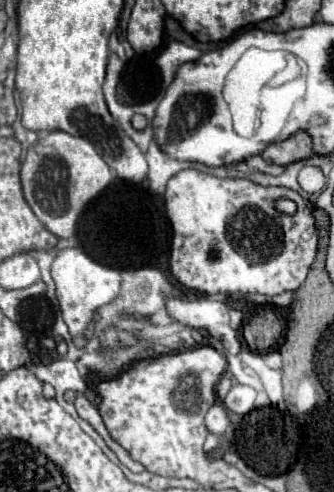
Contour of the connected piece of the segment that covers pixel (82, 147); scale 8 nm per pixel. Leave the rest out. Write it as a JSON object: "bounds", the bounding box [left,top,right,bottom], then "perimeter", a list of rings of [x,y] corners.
{"bounds":[20,130,114,238],"perimeter":[[[52,130],[28,148],[20,168],[20,180],[24,198],[44,228],[58,238],[70,238],[84,206],[114,180],[114,174],[88,140]]]}

